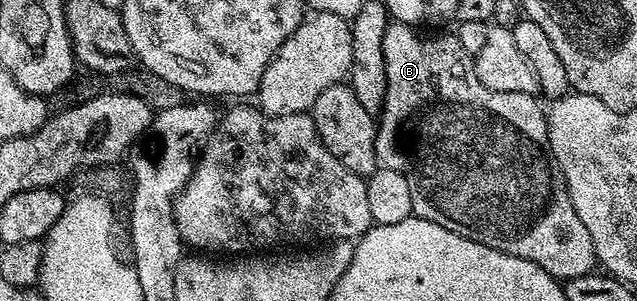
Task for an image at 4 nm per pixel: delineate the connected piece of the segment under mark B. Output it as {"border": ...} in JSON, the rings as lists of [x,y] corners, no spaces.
{"border":[[[389,23],[383,35],[383,59],[386,61],[386,95],[377,122],[377,159],[384,168],[399,171],[403,179],[407,179],[407,187],[411,187],[411,207],[413,216],[422,217],[431,223],[439,223],[439,227],[447,227],[447,231],[455,231],[472,241],[483,243],[492,249],[503,251],[507,255],[515,255],[543,267],[552,277],[564,283],[576,277],[586,277],[598,268],[599,262],[595,243],[591,243],[591,235],[587,235],[587,227],[583,227],[583,219],[575,215],[575,207],[569,198],[565,186],[565,177],[549,146],[549,123],[546,110],[541,109],[538,99],[531,93],[515,91],[491,91],[491,87],[479,81],[479,75],[473,66],[474,54],[463,51],[459,47],[456,36],[441,37],[432,41],[429,37],[420,37],[418,30],[411,25]]]}

